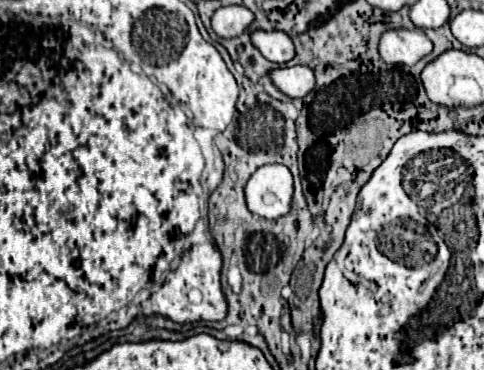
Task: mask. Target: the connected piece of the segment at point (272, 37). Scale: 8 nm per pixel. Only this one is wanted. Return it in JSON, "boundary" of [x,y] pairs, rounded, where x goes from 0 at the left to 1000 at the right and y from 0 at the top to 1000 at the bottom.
{"boundary":[[[529,81],[521,92],[521,119],[537,135],[537,146],[550,162],[558,162],[566,173],[579,173],[579,178],[599,168],[612,151],[599,97],[587,92],[587,86],[574,86],[574,81],[562,81],[562,86]]]}

